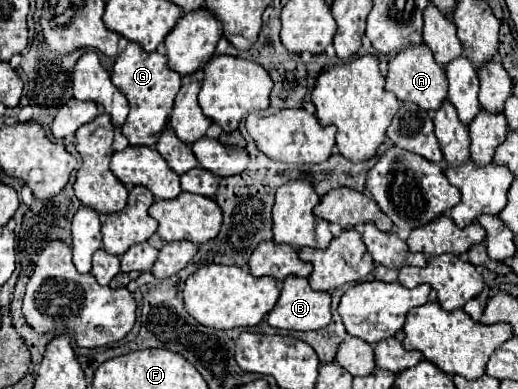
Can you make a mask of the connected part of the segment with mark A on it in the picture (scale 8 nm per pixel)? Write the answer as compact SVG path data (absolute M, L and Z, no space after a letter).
M422 42L418 46L408 46L406 50L398 52L388 62L388 76L386 76L386 90L394 92L400 100L410 100L418 104L424 110L436 110L446 94L448 94L448 82L444 66L438 66L438 62L432 56L432 50Z

